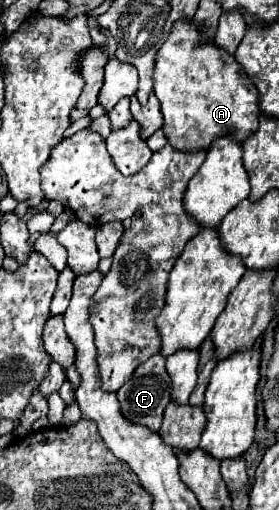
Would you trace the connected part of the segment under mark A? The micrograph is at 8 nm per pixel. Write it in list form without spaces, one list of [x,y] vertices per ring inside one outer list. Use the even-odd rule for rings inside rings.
[[[181,19],[169,39],[157,51],[155,95],[161,101],[163,133],[177,151],[209,151],[217,137],[233,137],[243,143],[259,127],[259,103],[255,85],[243,75],[237,59],[215,47],[213,41],[199,43],[199,27]],[[195,131],[199,137],[187,137]]]

